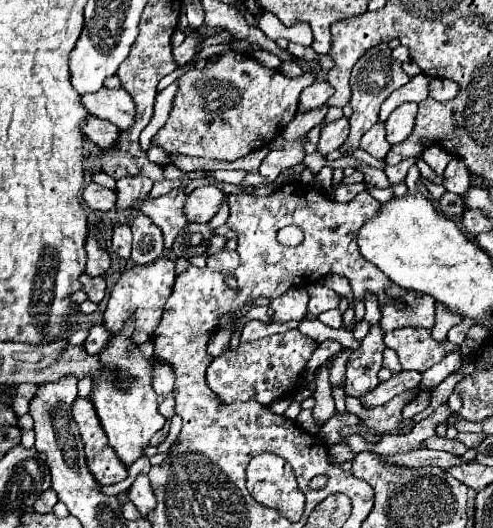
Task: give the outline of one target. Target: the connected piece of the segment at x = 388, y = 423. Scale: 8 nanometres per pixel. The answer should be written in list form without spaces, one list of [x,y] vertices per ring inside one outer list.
[[[417,388],[413,390],[405,390],[403,394],[395,396],[393,400],[389,400],[387,404],[383,406],[377,406],[377,408],[363,408],[361,402],[357,398],[347,398],[347,412],[349,414],[355,414],[361,424],[365,424],[367,428],[375,430],[377,434],[409,434],[411,432],[411,426],[401,426],[401,410],[405,408],[405,404],[409,404],[415,396],[419,394]]]

